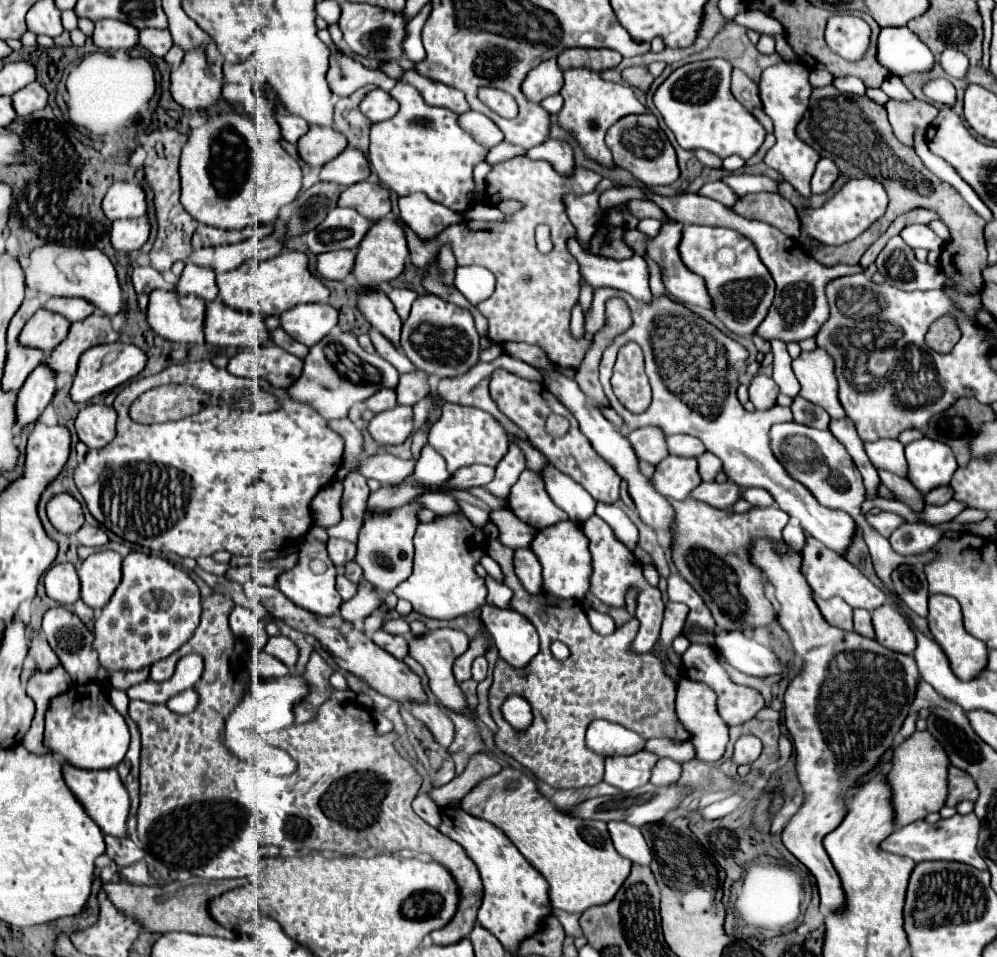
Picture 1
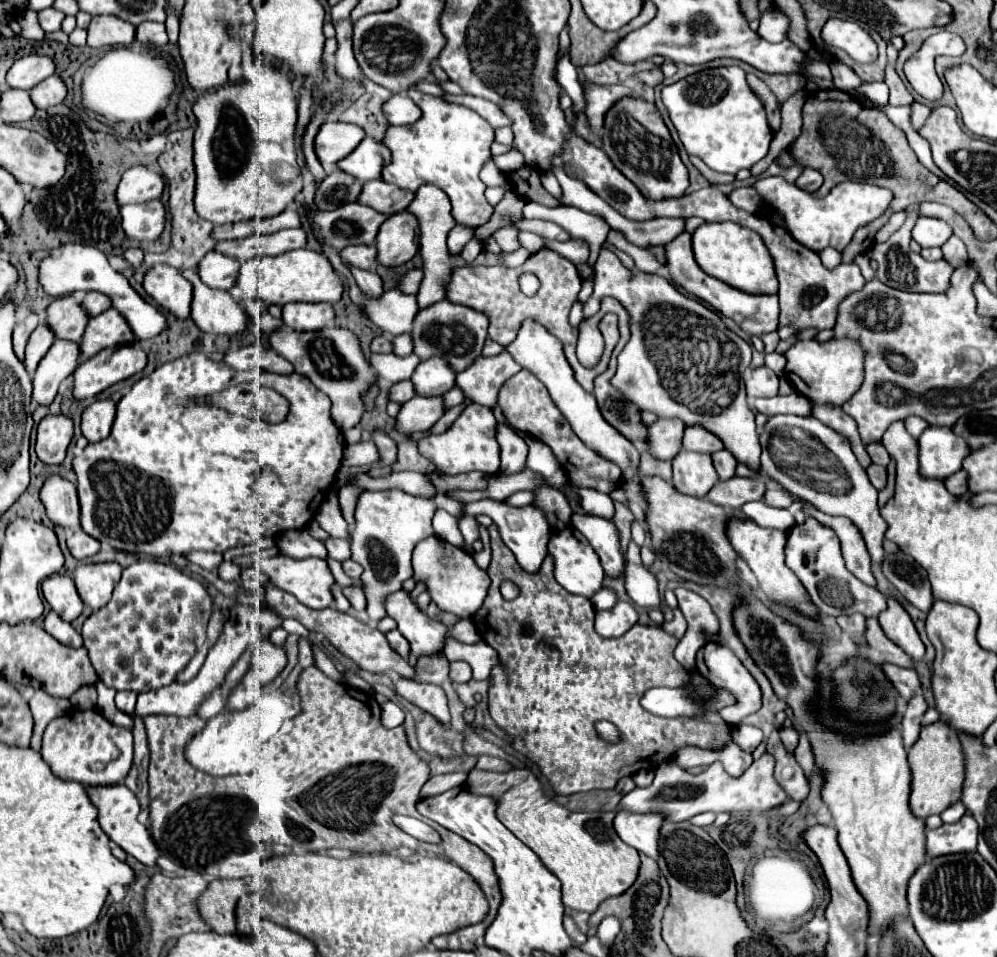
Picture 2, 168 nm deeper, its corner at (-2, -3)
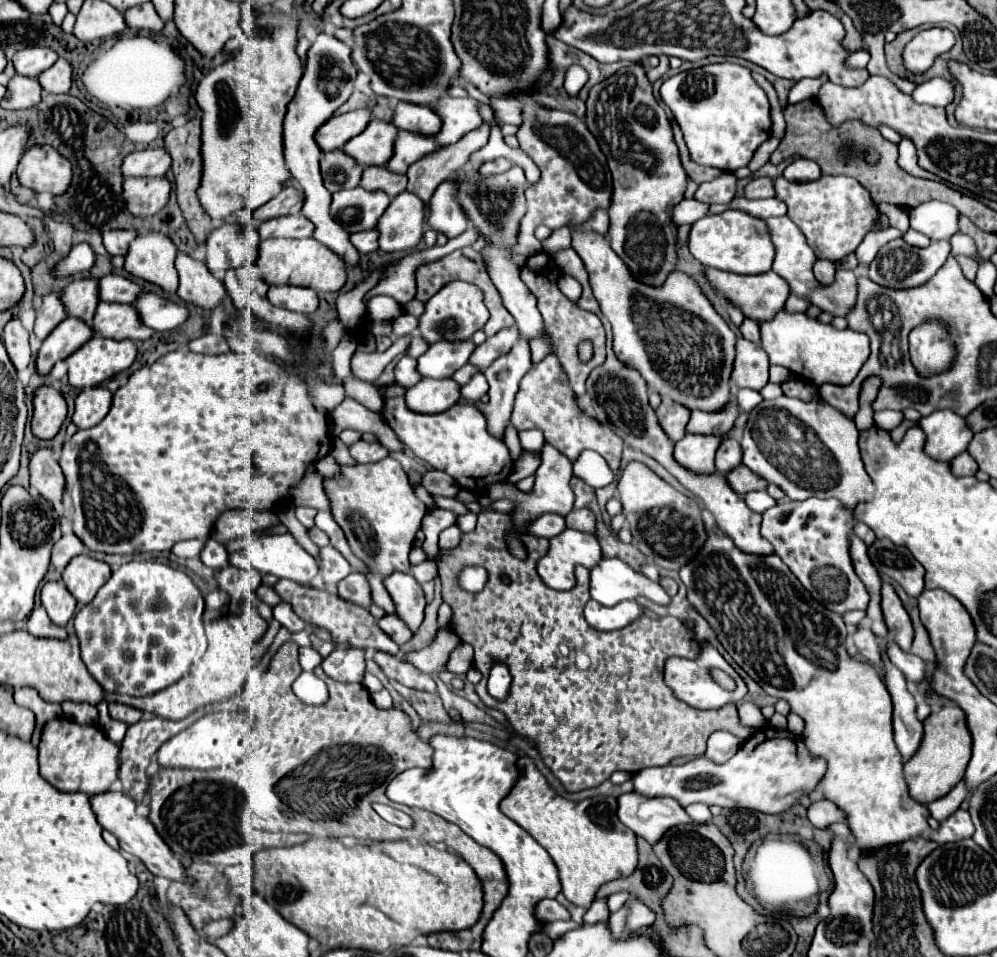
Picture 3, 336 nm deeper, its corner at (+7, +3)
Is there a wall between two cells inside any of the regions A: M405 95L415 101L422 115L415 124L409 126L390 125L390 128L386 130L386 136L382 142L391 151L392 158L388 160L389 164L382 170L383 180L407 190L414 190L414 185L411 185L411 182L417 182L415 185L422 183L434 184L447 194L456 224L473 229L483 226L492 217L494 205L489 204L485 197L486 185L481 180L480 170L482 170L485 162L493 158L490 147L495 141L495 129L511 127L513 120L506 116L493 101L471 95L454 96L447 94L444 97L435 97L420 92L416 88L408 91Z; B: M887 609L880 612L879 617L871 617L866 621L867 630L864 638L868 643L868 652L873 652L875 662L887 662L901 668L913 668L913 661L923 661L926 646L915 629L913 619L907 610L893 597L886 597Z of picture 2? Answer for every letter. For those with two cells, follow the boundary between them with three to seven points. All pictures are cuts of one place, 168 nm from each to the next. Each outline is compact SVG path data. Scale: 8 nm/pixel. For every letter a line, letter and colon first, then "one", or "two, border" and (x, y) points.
A: two, border (443, 98), (471, 107), (494, 129)
B: two, border (878, 617), (878, 624), (882, 631), (913, 660)

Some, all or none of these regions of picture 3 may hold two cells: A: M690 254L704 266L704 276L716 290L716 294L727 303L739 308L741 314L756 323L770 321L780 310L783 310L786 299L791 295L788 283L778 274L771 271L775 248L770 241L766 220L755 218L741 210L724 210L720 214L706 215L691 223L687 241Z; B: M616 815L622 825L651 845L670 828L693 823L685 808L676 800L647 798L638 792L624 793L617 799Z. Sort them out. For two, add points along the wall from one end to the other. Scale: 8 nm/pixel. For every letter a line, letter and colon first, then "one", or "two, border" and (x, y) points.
A: two, border (704, 267), (715, 267), (732, 272), (740, 271), (743, 274), (770, 271)
B: one

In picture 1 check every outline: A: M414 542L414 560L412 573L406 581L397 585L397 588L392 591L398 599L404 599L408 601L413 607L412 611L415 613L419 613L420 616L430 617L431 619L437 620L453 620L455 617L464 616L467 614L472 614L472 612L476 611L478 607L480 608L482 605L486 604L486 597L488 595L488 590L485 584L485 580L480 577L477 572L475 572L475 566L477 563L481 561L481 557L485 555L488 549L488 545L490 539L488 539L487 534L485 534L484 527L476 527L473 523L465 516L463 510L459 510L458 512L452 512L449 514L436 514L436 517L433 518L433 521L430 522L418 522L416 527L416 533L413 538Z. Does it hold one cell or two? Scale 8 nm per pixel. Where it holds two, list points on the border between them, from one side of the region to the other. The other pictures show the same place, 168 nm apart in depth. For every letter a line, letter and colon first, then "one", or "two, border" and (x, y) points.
A: one

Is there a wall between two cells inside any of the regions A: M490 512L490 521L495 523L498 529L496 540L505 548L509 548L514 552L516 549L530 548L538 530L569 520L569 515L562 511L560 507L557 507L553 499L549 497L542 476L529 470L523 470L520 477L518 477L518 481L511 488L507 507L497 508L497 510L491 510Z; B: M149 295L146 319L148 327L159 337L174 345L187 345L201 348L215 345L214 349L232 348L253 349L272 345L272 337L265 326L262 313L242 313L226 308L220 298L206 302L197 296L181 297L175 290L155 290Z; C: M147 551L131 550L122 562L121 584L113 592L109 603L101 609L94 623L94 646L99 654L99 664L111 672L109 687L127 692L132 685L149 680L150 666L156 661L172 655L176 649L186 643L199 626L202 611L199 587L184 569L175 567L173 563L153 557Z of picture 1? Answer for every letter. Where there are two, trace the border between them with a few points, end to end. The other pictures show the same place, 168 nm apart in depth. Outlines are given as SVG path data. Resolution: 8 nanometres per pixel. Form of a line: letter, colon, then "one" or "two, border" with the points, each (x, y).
A: two, border (507, 506), (521, 520), (532, 525), (537, 530)
B: two, border (206, 302), (203, 329), (206, 344)
C: two, border (149, 667), (143, 666), (128, 671), (118, 669), (111, 672)

